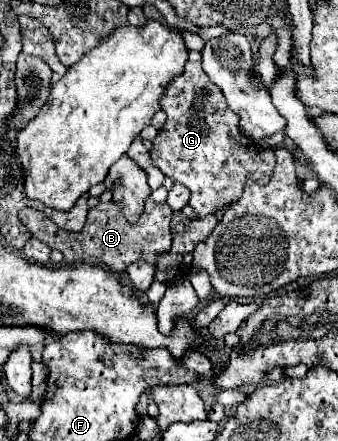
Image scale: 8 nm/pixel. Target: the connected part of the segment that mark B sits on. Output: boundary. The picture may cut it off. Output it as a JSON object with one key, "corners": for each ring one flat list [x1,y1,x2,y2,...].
{"corners":[[152,199,146,201,144,213,140,215,140,221,130,225,126,217,122,215,120,207,110,201,110,203,98,203,88,211,88,221,80,233,70,233,66,229,60,229,54,221,50,221,42,211,34,207,24,207,18,211,18,219,26,225,26,229,44,241,50,249,56,249,64,255,68,265,76,263,90,263,90,259,114,273,126,271,126,267,134,261,148,261,156,263,156,257,164,251,170,249,172,245,172,233,170,233,170,219,172,219,172,209,168,203,154,203]]}

